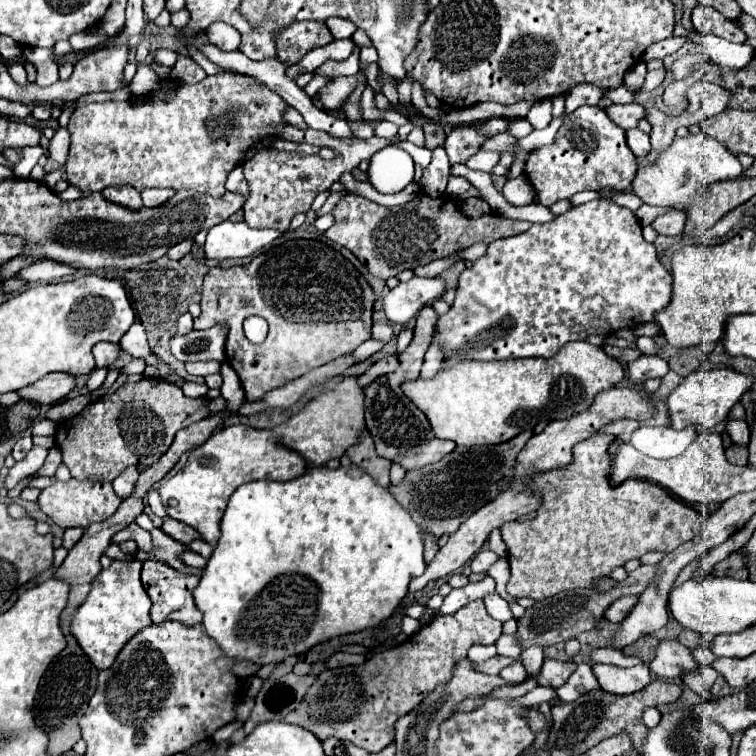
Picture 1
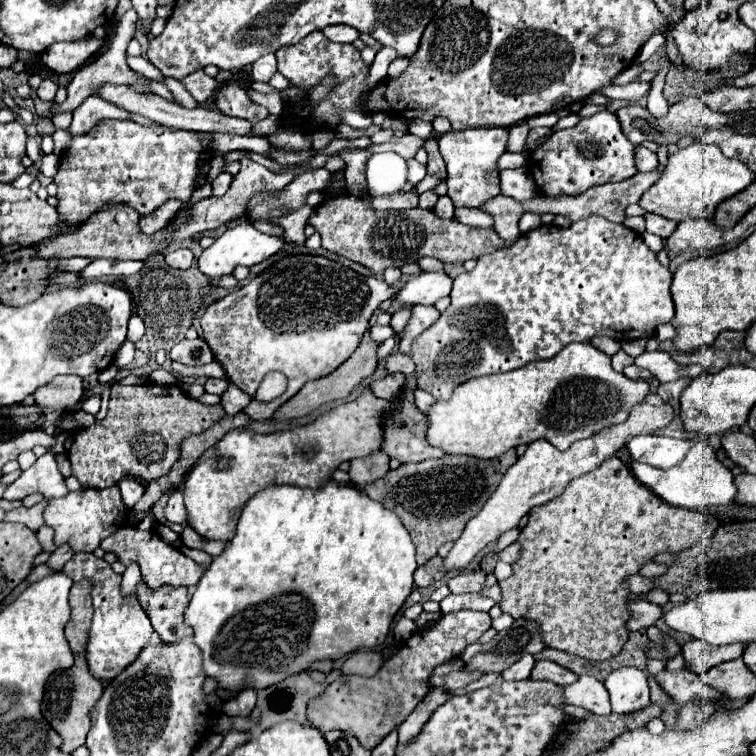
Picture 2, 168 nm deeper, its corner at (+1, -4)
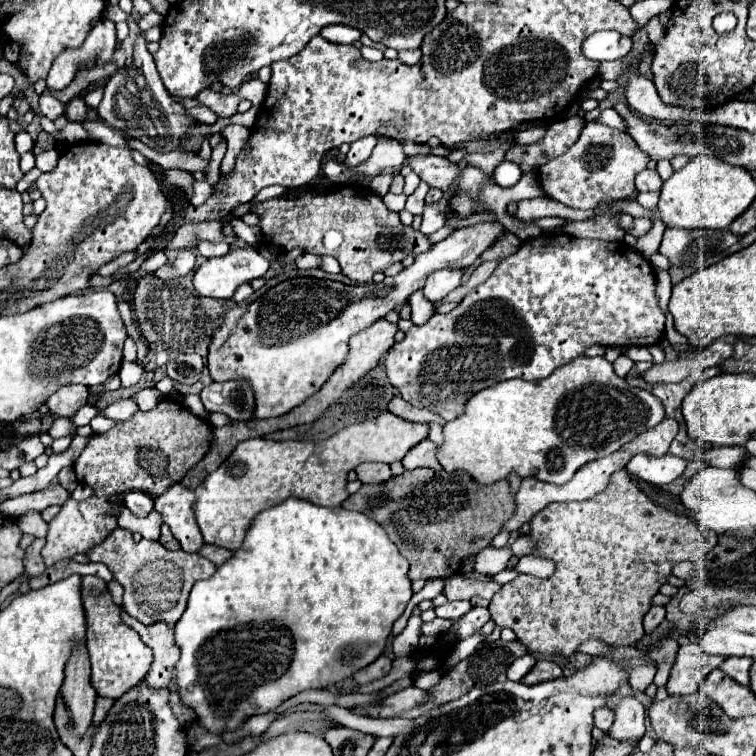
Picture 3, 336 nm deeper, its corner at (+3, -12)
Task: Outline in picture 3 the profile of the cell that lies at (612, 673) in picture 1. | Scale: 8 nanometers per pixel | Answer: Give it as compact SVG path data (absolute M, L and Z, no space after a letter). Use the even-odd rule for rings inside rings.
M623 696L613 708L615 722L609 734L617 740L639 740L645 734L645 708L635 696Z

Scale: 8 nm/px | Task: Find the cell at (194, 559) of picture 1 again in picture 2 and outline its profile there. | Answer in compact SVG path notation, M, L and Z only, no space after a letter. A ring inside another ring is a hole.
M125 526L125 528L119 528L117 532L113 532L109 538L105 538L101 542L101 548L105 552L113 552L117 556L117 560L125 566L129 564L139 564L141 568L141 574L143 574L143 582L151 588L151 590L157 590L159 586L173 586L173 588L179 588L179 586L187 586L187 588L193 588L199 578L203 576L205 568L199 566L195 560L187 558L185 554L181 554L175 546L163 542L159 538L159 534L153 534L153 530L139 530L137 526Z

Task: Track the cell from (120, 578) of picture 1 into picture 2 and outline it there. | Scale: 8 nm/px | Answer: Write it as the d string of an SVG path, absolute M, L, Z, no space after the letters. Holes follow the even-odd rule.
M75 554L63 568L67 576L71 576L75 582L89 580L91 584L91 600L93 600L93 626L89 632L89 644L87 644L87 662L89 670L99 680L113 680L123 672L131 660L139 656L143 646L149 644L149 638L153 634L151 622L141 606L127 604L121 596L121 576L111 570L111 566L95 558L93 554Z

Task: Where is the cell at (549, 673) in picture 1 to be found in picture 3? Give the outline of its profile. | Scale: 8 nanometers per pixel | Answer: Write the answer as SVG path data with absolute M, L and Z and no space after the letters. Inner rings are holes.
M539 660L533 670L523 678L523 684L539 684L539 682L545 682L545 680L555 680L555 678L561 678L563 676L563 670L551 662L551 660Z

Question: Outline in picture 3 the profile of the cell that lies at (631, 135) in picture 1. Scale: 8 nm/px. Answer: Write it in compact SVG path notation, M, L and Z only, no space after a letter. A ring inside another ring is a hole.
M643 170L635 176L635 186L637 186L637 192L647 192L647 190L659 190L663 184L661 176L657 174L657 170Z

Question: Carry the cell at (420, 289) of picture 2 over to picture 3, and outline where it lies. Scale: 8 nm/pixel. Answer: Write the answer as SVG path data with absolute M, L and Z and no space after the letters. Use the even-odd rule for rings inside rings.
M439 270L427 278L423 286L423 294L435 304L441 302L459 284L461 284L461 270Z

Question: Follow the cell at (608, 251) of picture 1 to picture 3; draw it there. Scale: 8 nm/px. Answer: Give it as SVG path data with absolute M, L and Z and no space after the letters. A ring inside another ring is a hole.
M547 234L539 238L531 238L521 244L519 252L513 256L507 256L495 272L479 284L473 292L469 292L455 310L449 314L435 314L431 320L423 326L411 326L411 330L405 334L405 338L397 344L391 346L391 350L385 356L385 368L387 368L387 378L389 382L399 390L399 394L409 400L417 408L425 408L445 420L453 420L463 412L465 402L477 394L479 390L493 386L497 382L509 380L509 378L523 378L523 380L541 380L547 378L555 368L567 364L569 360L581 356L589 346L601 344L601 346L617 346L617 348L629 348L629 346L653 346L663 338L665 330L665 312L659 306L657 294L655 294L655 270L649 264L649 260L633 250L631 246L623 242L603 242L603 240L587 240L587 238L575 238L569 234Z

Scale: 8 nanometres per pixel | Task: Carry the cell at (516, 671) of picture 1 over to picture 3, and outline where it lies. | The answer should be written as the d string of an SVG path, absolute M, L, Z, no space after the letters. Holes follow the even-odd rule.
M525 654L525 656L517 658L517 660L509 666L509 670L507 670L507 678L513 680L513 682L521 682L523 676L533 668L533 664L535 664L535 658L533 658L531 654Z

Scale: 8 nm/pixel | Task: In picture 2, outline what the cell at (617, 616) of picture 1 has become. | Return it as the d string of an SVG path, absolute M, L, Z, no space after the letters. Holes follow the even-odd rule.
M635 600L631 604L631 620L627 622L627 626L629 626L629 630L649 628L649 626L653 626L659 620L661 614L663 614L661 606L651 604L647 600Z

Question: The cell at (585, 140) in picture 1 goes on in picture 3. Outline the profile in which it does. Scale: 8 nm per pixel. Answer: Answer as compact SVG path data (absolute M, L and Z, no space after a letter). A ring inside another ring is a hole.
M587 122L579 140L565 154L543 164L537 174L541 188L549 198L571 208L591 210L601 200L623 200L637 196L633 178L647 166L647 162L649 158L637 148L627 132L597 122Z

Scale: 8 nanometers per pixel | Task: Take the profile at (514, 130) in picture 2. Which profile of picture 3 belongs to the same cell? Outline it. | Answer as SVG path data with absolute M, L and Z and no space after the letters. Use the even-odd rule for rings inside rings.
M529 126L529 128L521 128L515 132L515 144L533 144L537 140L541 140L545 134L543 126Z

